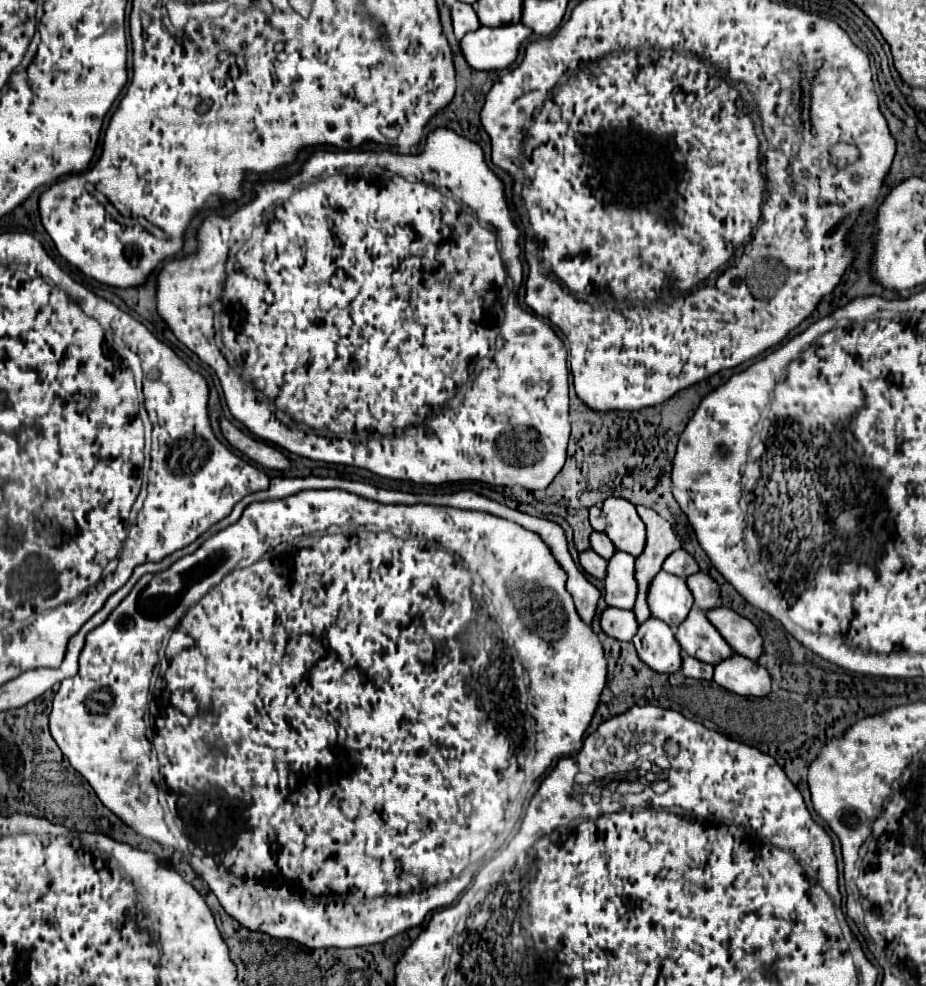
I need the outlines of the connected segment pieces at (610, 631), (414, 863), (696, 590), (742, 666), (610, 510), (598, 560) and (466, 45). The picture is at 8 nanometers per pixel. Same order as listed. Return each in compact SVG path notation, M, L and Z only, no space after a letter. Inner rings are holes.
M607 608L601 614L601 628L607 636L623 642L631 642L633 636L637 634L639 622L633 616L631 610L621 610L621 608Z
M337 488L337 490L303 490L303 492L297 492L297 494L293 494L293 496L287 496L287 498L281 498L281 500L267 500L267 502L253 502L253 504L249 504L249 506L247 506L247 508L245 508L245 512L243 512L243 516L241 516L241 518L239 518L239 520L237 520L237 522L235 522L235 524L231 524L231 526L227 526L227 528L225 528L225 530L221 530L221 532L217 532L217 534L215 534L215 536L213 536L213 538L209 538L209 540L207 540L207 542L205 542L205 544L203 544L203 546L201 546L201 548L199 548L199 550L195 550L195 552L193 552L193 554L189 554L189 556L183 556L183 558L181 558L181 560L177 560L177 562L175 562L175 564L171 564L171 566L169 566L169 568L167 568L167 572L165 572L165 570L163 570L163 572L155 572L155 574L145 574L145 576L143 576L143 578L141 578L141 580L139 580L139 582L137 582L137 584L135 584L135 586L133 586L133 590L131 590L131 592L129 592L129 596L127 596L127 598L125 598L125 600L123 600L123 602L121 602L121 604L119 604L119 606L117 606L117 608L115 608L115 610L113 610L113 612L111 612L111 614L109 614L109 618L107 618L107 620L105 620L105 622L103 622L103 624L101 624L101 626L99 626L99 628L95 628L95 630L93 630L93 632L89 632L89 634L87 634L87 642L85 642L85 648L83 648L83 652L81 652L81 658L79 658L79 672L77 672L77 676L73 676L73 678L67 678L67 680L63 680L63 682L61 682L61 688L59 688L59 692L57 692L57 694L55 694L55 698L53 698L53 710L51 710L51 714L49 714L49 728L51 728L51 736L53 736L53 740L55 740L55 742L57 742L57 744L59 744L59 748L61 748L61 752L63 752L63 754L65 754L65 758L67 758L67 760L69 760L69 764L71 764L71 766L73 766L73 768L75 768L75 770L77 770L77 772L79 772L79 774L81 774L81 776L83 776L83 778L85 778L85 780L87 780L87 782L89 782L89 784L91 784L91 788L93 788L93 790L95 790L95 792L97 792L97 796L99 796L99 800L101 800L101 802L103 802L103 804L105 804L105 806L107 806L107 808L109 808L109 810L111 810L111 812L113 812L113 814L115 814L115 816L117 816L117 818L121 818L121 820L125 820L125 824L129 824L129 828L133 828L133 830L135 830L135 832L137 832L137 834L141 834L141 836L145 836L145 838L149 838L149 840L153 840L153 842L159 842L159 844L163 844L163 846L173 846L173 848L175 848L175 850L177 850L177 852L181 852L181 854L183 854L183 858L185 858L185 860L187 860L187 862L189 862L189 866L191 866L191 868L193 868L193 870L195 870L195 872L197 872L197 874L199 874L199 876L201 876L201 878L203 878L203 880L205 880L205 882L207 882L207 886L209 886L209 888L211 888L211 892L213 892L213 894L215 894L215 896L217 896L217 900L219 900L219 902L221 902L221 906L223 906L223 908L225 908L225 912L227 912L227 914L229 914L229 916L233 916L233 918L235 918L235 920L237 920L237 922L239 922L239 924L241 924L241 926L245 926L245 928L249 928L249 930L253 930L253 932L263 932L263 934L269 934L269 936L273 936L273 938L287 938L287 940L295 940L295 942L299 942L299 944L305 944L305 946L307 946L307 948L355 948L355 946L367 946L367 944L379 944L379 942L385 942L385 940L387 940L387 938L393 938L393 936L397 936L397 934L401 934L401 932L405 932L405 930L409 930L409 928L415 928L415 926L419 926L419 924L421 924L421 922L423 922L423 920L425 920L425 916L427 916L427 914L429 914L429 912L433 912L433 910L437 910L437 908L445 908L445 906L449 906L449 904L453 904L453 902L455 902L455 900L457 900L457 898L459 898L459 894L461 894L461 892L463 892L463 890L465 890L465 888L467 888L467 886L469 886L469 884L471 884L471 880L473 880L473 876L475 876L475 872L477 872L477 870L479 870L479 868L481 868L481 866L483 866L483 864L486 864L486 863L487 863L487 862L489 862L489 861L490 861L490 860L491 860L491 859L492 859L492 858L493 858L493 857L494 857L494 852L497 852L497 851L499 851L499 850L500 850L500 849L502 849L502 848L503 848L503 846L504 846L504 845L505 845L505 844L506 844L506 842L507 842L507 841L508 841L508 839L509 839L509 837L510 837L510 836L511 836L511 834L512 834L512 832L513 832L513 830L514 830L514 828L515 828L515 827L516 827L516 826L517 826L517 825L518 825L518 823L519 823L519 821L520 821L520 820L521 820L521 818L522 818L522 816L523 816L523 814L524 814L524 812L525 812L525 809L526 809L526 807L527 807L527 805L528 805L528 802L529 802L529 793L530 793L530 790L531 790L531 787L532 787L532 785L533 785L533 784L534 784L534 782L535 782L535 781L536 781L536 780L537 780L537 779L538 779L538 778L539 778L539 777L540 777L540 776L541 776L541 775L543 775L543 774L544 774L544 773L545 773L545 772L546 772L546 771L547 771L547 769L548 769L548 768L549 768L549 767L550 767L550 766L551 766L551 762L553 762L553 760L555 760L555 758L561 758L561 756L567 756L567 754L573 754L573 752L579 752L579 750L581 750L581 746L583 746L583 734L585 734L585 730L587 730L587 728L589 728L589 724L591 724L591 720L593 720L593 716L595 716L595 712L597 712L597 706L599 706L599 702L601 702L601 692L603 692L603 688L605 688L605 686L607 686L607 660L605 660L605 652L603 652L603 646L601 646L601 642L599 642L599 638L597 638L597 634L595 634L595 632L593 632L593 630L591 630L591 626L587 626L587 624L585 624L585 622L583 622L583 620L581 620L581 618L579 618L579 616L577 616L577 610L575 610L575 604L573 604L573 598L571 598L571 594L569 594L569 592L567 592L567 588L565 588L565 582L567 582L567 574L565 574L565 570L563 570L563 568L561 568L561 564L557 564L557 560L555 560L555 556L553 556L553 552L551 552L551 548L547 548L547 544L545 544L545 542L543 542L543 540L541 540L541 536L539 536L539 534L535 534L535 532L531 532L531 530L525 530L525 528L523 528L523 526L519 526L519 524L515 524L515 522L511 522L511 520L505 520L505 518L499 518L499 516L493 516L493 514L487 514L487 512L475 512L475 510L457 510L457 508L451 508L451 506L429 506L429 504L413 504L413 506L399 506L399 504L391 504L391 506L389 506L389 504L381 504L381 502L375 502L375 500L373 500L373 502L371 502L371 500L367 500L367 498L363 498L363 496L357 496L357 494L351 494L351 492L345 492L345 490L339 490L339 488ZM333 524L335 524L335 526L343 526L343 530L341 530L341 532L339 532L339 534L317 534L317 532L325 532L325 530L327 530L327 528L329 528L329 526L333 526ZM497 648L501 648L501 652L499 652L499 654L495 654L495 650L497 650ZM157 652L158 652L158 656L159 656L159 658L160 658L160 659L163 659L163 658L165 658L165 656L167 656L167 664L169 664L169 672L167 672L167 680L171 680L171 676L173 676L173 684L157 684L157 686L161 686L161 690L159 690L159 692L157 692L157 694L155 694L155 696L153 696L153 698L151 698L151 696L149 696L149 678L151 678L151 676L153 676L153 668L155 668L155 664L157 664L157 662L159 662L159 658L157 658ZM479 668L483 668L483 670L481 670L481 682L479 682L479 684L481 684L481 686L477 686L477 684L473 684L473 680L479 680L479 678L477 678L477 676L479 676L479 672L477 672L477 670L479 670ZM143 690L145 690L145 694L147 694L147 700L149 700L149 702L147 702L147 708L149 708L149 714L147 714L147 712L143 712L143 706L145 706L145 698L143 698ZM149 716L151 716L151 722L153 722L153 748L155 748L155 752L157 752L157 762L159 762L159 768L155 768L155 764L153 764L153 762L151 762L151 756L149 756L149 754L151 754L151 744L149 744L149 740L147 740L147 738L145 738L145 730L147 730L147 724L145 724L145 720L149 720ZM157 770L159 770L159 774L161 774L161 780L155 780L155 772L157 772Z
M697 572L693 576L687 578L687 586L695 598L695 604L697 608L701 608L703 612L709 612L717 606L721 606L721 592L719 592L719 584L703 574L703 572Z
M737 654L715 666L715 682L741 696L763 698L773 692L773 678L767 668Z
M607 498L601 508L593 506L589 510L589 520L593 530L607 534L617 550L635 558L645 550L645 524L631 502Z
M587 550L587 552L581 552L579 554L579 562L583 566L583 570L599 580L605 580L605 568L607 568L607 560L597 556L593 550Z
M511 24L501 28L481 26L469 32L461 40L461 50L469 66L477 70L499 70L507 68L519 52L523 40L531 38L533 30L525 24Z

